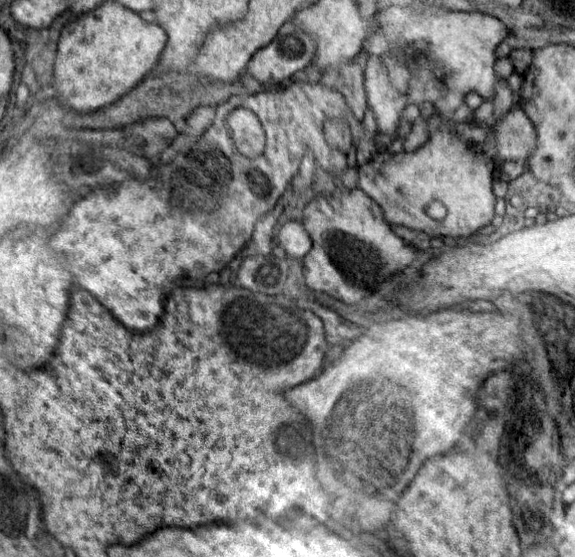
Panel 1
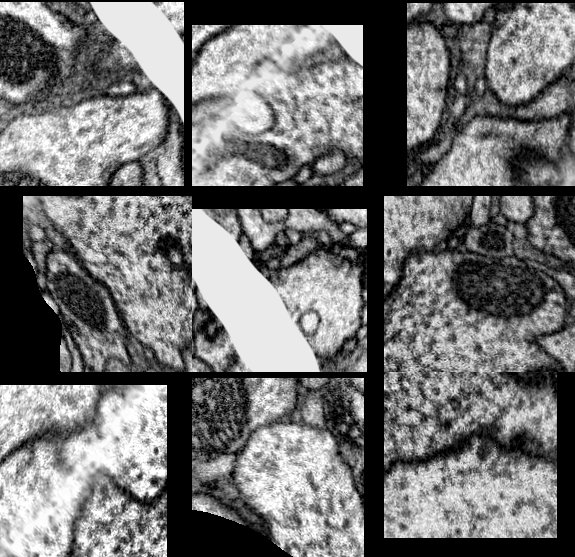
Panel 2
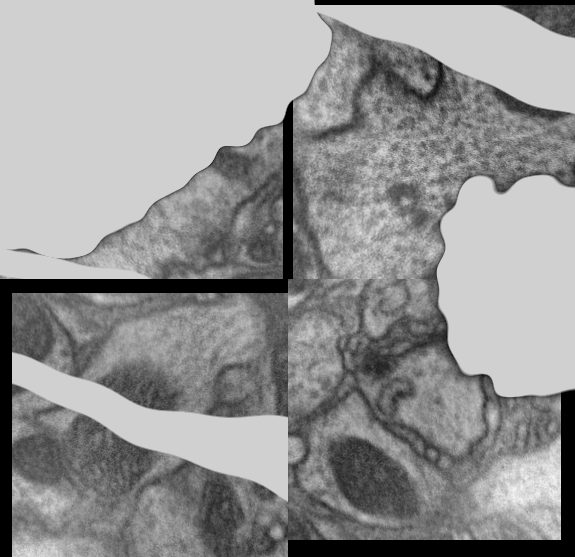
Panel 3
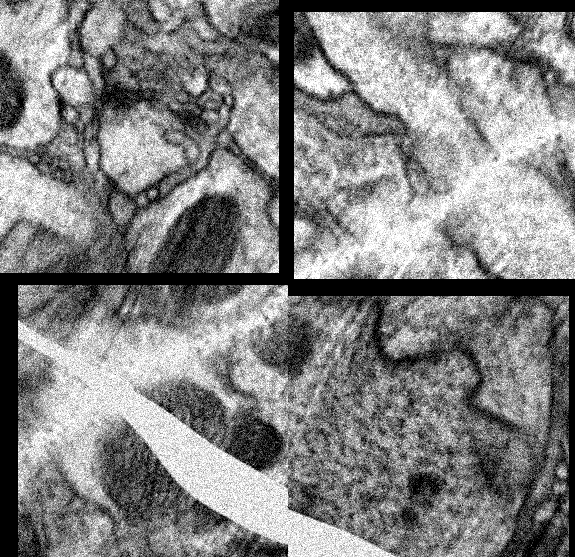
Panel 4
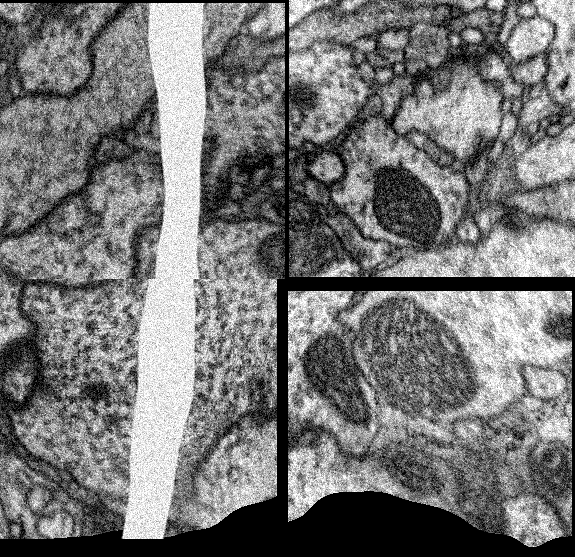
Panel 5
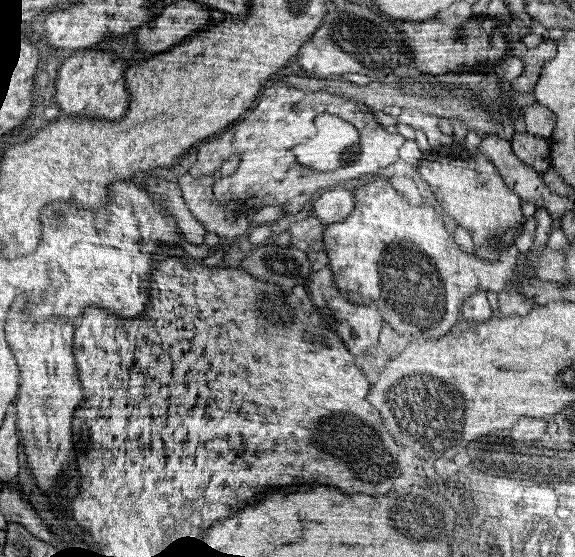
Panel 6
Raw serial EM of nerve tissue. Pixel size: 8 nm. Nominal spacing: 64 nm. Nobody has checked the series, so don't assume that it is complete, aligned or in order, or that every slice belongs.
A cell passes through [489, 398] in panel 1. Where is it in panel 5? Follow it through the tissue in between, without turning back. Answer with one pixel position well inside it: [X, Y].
[544, 384]

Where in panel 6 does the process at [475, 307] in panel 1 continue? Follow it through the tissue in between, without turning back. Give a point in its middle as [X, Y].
[478, 308]

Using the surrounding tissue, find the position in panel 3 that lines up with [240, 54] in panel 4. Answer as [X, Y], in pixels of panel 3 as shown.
[330, 298]

